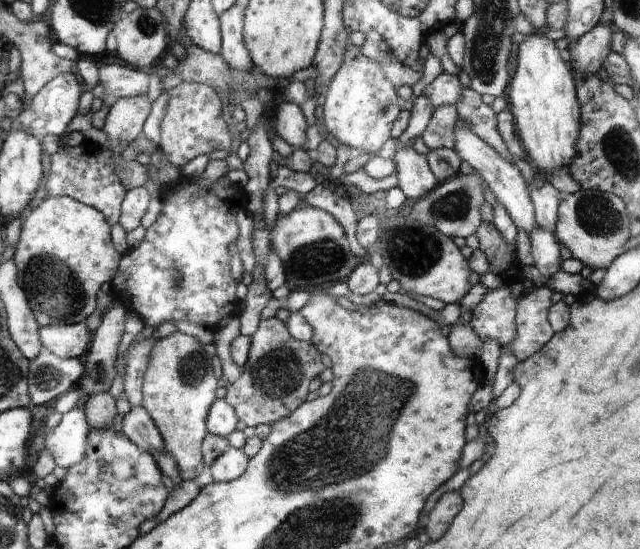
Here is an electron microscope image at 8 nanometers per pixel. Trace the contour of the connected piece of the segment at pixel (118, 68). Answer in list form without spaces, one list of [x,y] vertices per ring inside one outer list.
[[[102,65],[98,69],[99,84],[105,89],[104,105],[111,106],[123,97],[145,95],[149,87],[150,71],[127,65]]]

